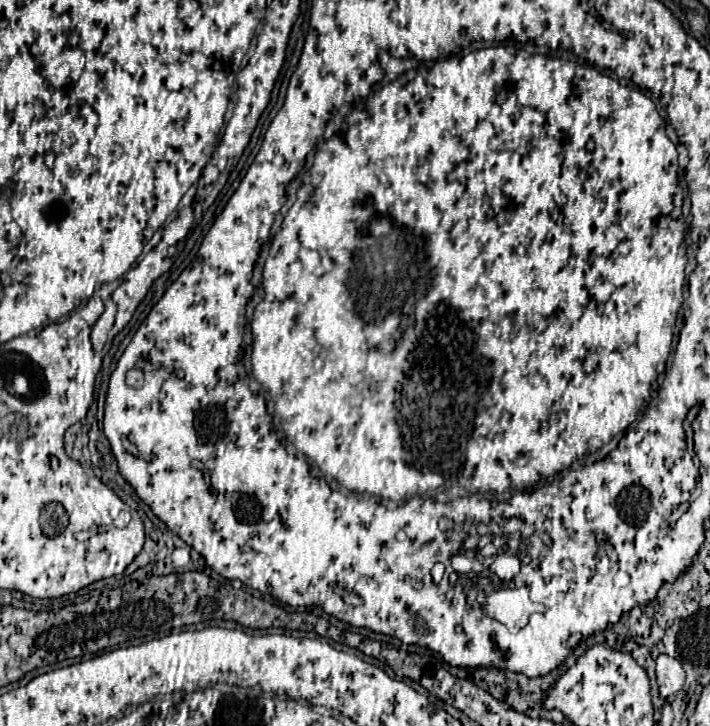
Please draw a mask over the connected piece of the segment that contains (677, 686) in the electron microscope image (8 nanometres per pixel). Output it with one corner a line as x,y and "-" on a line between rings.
659,654
657,658
657,684
663,698
675,696
685,684
685,670
681,662
669,654

